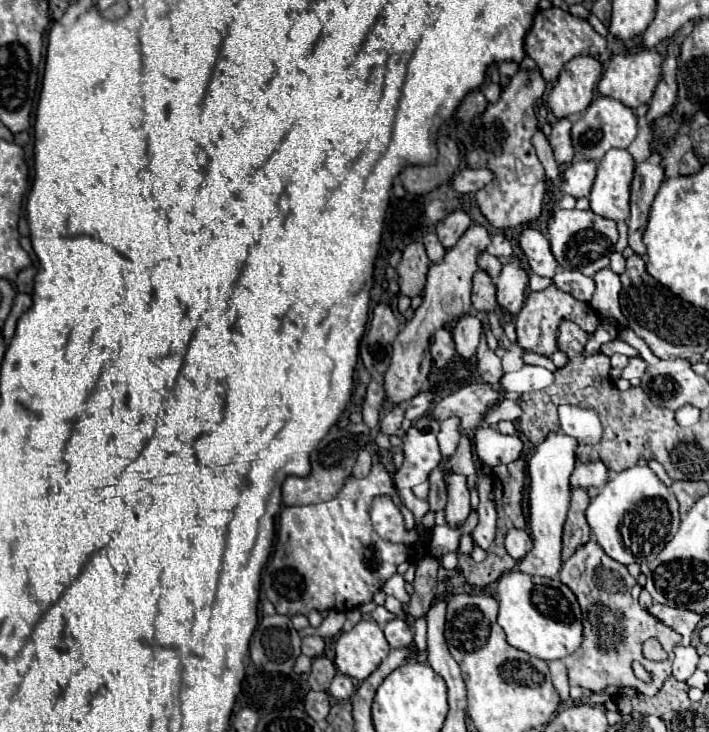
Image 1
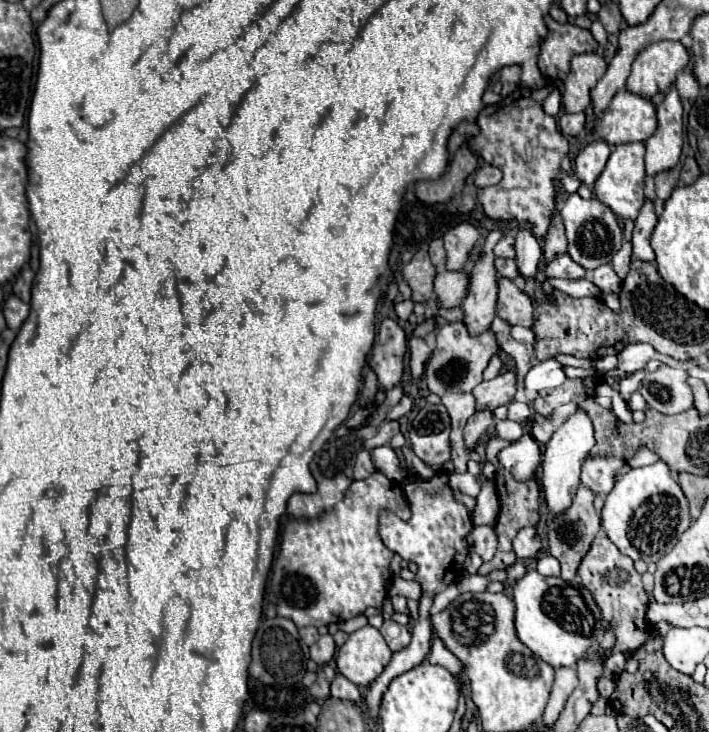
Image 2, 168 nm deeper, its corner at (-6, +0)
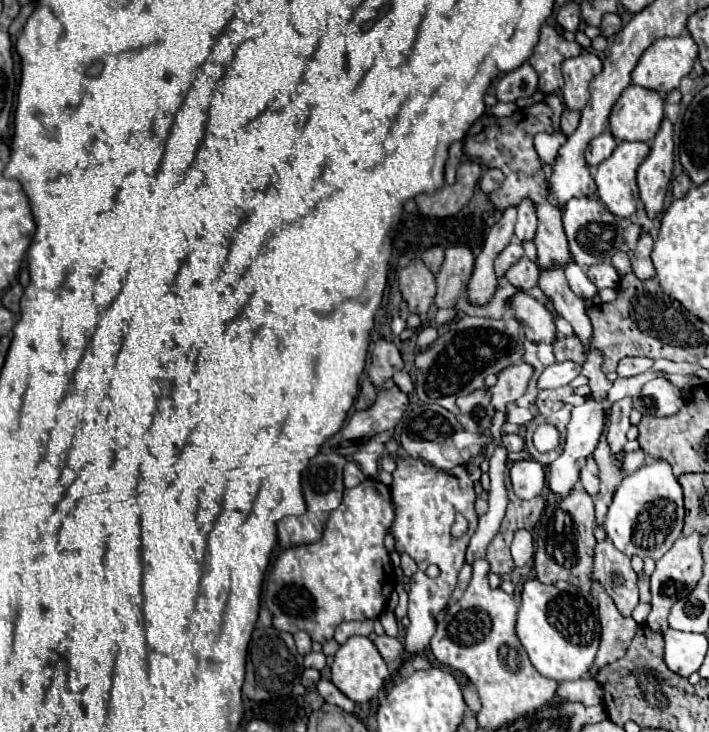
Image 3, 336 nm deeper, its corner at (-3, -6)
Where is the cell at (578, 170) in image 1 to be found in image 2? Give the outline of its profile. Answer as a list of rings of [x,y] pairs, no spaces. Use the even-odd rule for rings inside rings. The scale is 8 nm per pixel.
[[[594,141],[582,149],[574,161],[574,177],[584,185],[592,187],[598,175],[604,171],[612,147],[606,141]]]

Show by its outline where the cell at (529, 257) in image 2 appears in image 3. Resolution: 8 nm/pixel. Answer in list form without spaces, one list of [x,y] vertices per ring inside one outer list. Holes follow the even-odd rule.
[[[523,199],[519,205],[517,205],[519,213],[517,213],[517,227],[515,227],[515,237],[519,241],[527,241],[527,239],[533,239],[535,233],[537,233],[537,213],[535,213],[535,207],[529,199]]]

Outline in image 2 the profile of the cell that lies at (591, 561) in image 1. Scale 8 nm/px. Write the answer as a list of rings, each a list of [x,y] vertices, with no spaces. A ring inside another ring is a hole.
[[[600,533],[592,541],[590,551],[584,555],[578,567],[578,577],[582,585],[592,591],[604,623],[616,631],[616,647],[600,653],[600,661],[604,663],[614,653],[624,653],[628,659],[634,657],[636,651],[640,651],[652,639],[652,625],[646,621],[646,605],[638,599],[638,593],[642,591],[642,575],[634,569],[634,561],[622,555],[616,545],[604,533]]]

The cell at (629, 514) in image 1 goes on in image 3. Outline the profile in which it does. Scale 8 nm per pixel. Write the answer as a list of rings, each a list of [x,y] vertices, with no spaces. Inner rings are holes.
[[[657,459],[649,465],[643,465],[621,481],[607,513],[605,531],[613,545],[627,557],[639,555],[643,559],[659,559],[681,537],[683,517],[683,489],[671,471],[671,465],[667,461]]]

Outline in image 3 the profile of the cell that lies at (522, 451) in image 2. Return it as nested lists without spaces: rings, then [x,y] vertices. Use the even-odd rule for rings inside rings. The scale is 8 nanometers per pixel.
[[[527,459],[527,461],[517,461],[511,467],[511,483],[513,491],[521,499],[533,499],[539,497],[545,489],[545,469],[541,463]]]

